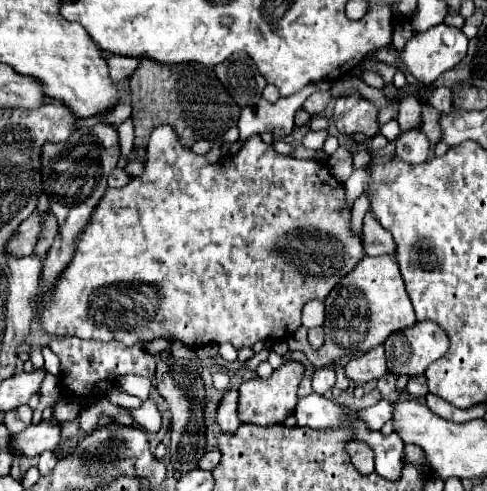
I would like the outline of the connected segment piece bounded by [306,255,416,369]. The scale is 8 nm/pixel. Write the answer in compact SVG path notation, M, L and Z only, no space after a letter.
M364 257L350 275L346 275L326 299L326 319L322 323L326 341L318 351L308 351L312 369L326 367L340 357L356 357L386 341L394 331L412 327L416 323L396 257Z

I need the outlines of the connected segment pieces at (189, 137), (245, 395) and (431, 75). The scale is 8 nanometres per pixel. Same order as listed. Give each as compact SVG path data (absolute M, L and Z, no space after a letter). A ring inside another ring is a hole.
M142 57L130 79L130 89L132 89L132 121L134 121L134 133L136 133L134 147L140 153L140 157L144 157L148 137L152 129L158 125L170 125L180 137L180 143L184 147L190 147L198 139L206 139L206 141L220 139L230 127L238 123L238 117L240 117L240 107L234 105L234 99L228 95L224 85L218 81L214 69L208 69L204 65L196 65L196 63L166 65L166 63L158 63L154 59Z
M288 361L286 365L274 369L274 373L268 379L250 379L240 385L240 399L238 399L238 415L244 423L254 423L254 425L276 425L282 423L288 415L292 415L296 407L296 391L298 385L304 377L308 377L308 367L302 365L300 361Z
M440 23L440 25L432 27L432 29L428 29L426 33L414 35L414 37L406 43L406 47L404 47L402 51L394 51L393 48L388 48L387 46L381 47L380 50L374 51L372 55L368 55L366 59L377 58L378 61L382 61L388 65L394 65L394 67L404 65L418 81L422 81L422 83L426 83L426 85L432 85L444 71L452 69L454 65L458 65L458 63L464 59L466 49L468 49L468 37L466 37L460 29L448 27L448 25Z

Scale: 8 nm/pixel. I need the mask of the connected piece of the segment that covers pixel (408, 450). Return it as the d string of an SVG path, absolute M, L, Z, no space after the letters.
M406 445L402 457L404 457L404 461L410 461L414 465L422 465L422 449L416 445Z

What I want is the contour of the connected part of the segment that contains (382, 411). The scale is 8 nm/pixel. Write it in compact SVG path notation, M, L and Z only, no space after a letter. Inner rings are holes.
M382 399L374 407L362 409L360 415L364 415L364 419L368 419L368 427L380 429L392 417L392 403L388 399Z

